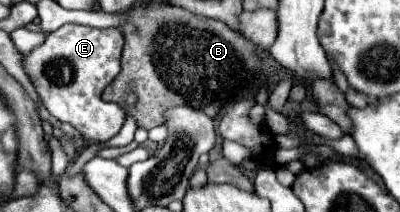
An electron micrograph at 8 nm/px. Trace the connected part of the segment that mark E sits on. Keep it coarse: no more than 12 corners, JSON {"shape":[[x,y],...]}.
{"shape":[[65,24],[23,54],[51,116],[107,142],[123,34]]}

